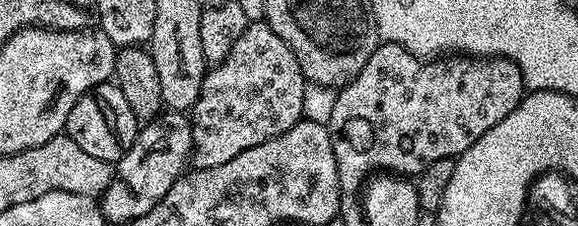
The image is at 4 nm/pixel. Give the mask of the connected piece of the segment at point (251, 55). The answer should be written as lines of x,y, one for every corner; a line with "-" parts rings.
263,21
249,22
248,28
234,41
234,49
226,53
221,63
215,64
205,74
198,101
190,112
192,124
192,157
191,166
196,169
210,169
214,165
226,165
226,161
238,157
246,149
254,149
254,145
262,145
262,141
270,141
270,137
278,137
286,133
304,118
304,93
306,80
298,65
298,57

